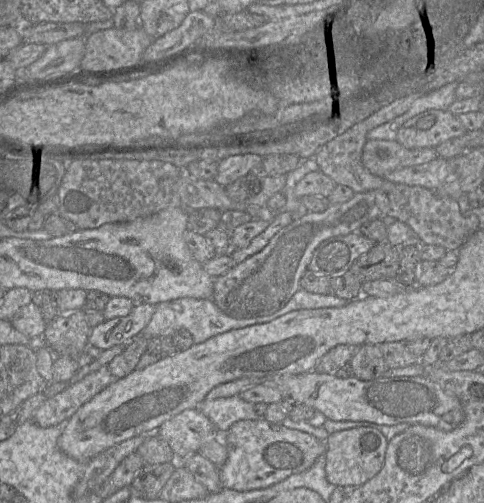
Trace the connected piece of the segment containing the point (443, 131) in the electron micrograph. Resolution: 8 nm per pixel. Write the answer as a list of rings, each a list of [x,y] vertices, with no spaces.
[[[430,109],[407,120],[398,130],[396,141],[408,149],[435,148],[466,131],[449,110]]]

